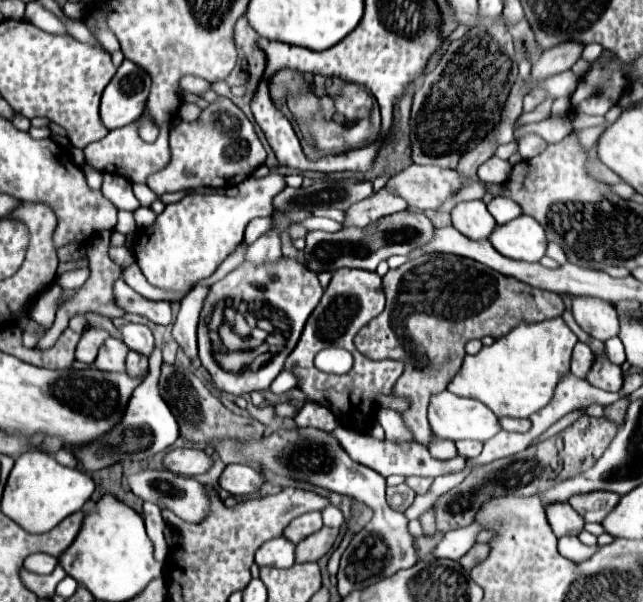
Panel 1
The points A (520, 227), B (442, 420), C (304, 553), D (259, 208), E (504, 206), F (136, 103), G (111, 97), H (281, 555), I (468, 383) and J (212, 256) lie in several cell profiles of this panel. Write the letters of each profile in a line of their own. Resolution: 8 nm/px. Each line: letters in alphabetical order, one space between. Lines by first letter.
A
B
C
D J
E
F G
H
I

